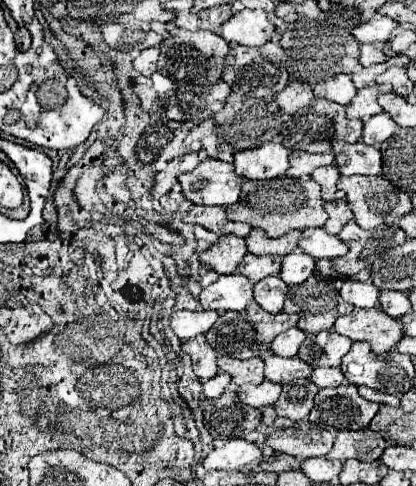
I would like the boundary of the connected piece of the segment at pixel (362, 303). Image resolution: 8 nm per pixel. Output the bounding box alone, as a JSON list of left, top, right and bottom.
[341,280,379,308]

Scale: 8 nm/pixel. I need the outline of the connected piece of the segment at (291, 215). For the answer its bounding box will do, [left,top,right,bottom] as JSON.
[227,176,329,238]

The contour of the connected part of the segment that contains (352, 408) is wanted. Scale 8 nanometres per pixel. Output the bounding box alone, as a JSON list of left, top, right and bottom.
[309,384,379,430]

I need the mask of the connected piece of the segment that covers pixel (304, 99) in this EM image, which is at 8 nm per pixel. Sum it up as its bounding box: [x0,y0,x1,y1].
[275,80,317,114]

